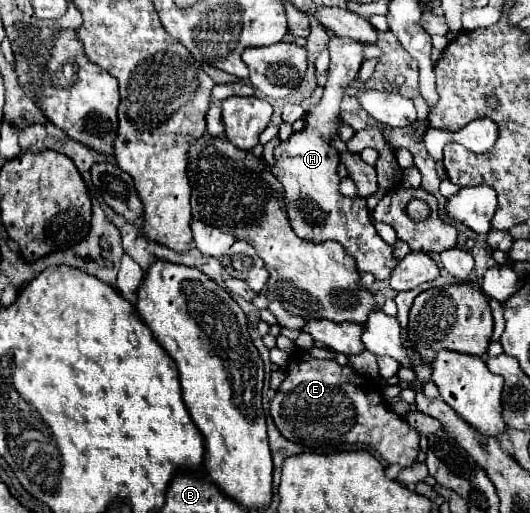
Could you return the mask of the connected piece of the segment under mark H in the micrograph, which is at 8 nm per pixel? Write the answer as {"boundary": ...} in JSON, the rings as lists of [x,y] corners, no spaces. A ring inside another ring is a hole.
{"boundary":[[[344,37],[330,39],[330,71],[324,85],[324,95],[320,103],[306,113],[306,127],[292,133],[290,141],[280,143],[274,149],[278,165],[272,167],[272,173],[284,185],[286,211],[300,239],[312,243],[338,241],[344,245],[346,253],[356,259],[358,271],[370,271],[376,275],[376,279],[390,279],[392,269],[398,265],[398,259],[392,255],[394,247],[384,243],[384,239],[376,233],[368,215],[366,201],[350,199],[340,193],[342,179],[338,175],[338,151],[328,145],[328,139],[336,135],[336,129],[340,125],[340,101],[344,87],[348,85],[348,81],[356,79],[364,61],[364,49],[366,45],[358,45],[358,41],[346,41]]]}

